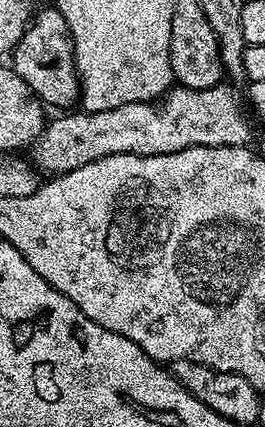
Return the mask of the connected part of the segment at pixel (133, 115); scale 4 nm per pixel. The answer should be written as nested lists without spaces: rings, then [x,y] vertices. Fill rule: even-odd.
[[[176,85],[150,103],[118,105],[105,111],[76,110],[57,114],[60,116],[45,126],[30,148],[31,162],[41,172],[49,171],[49,176],[64,175],[107,155],[165,155],[191,147],[242,147],[249,142],[248,123],[240,116],[240,103],[227,85],[210,89]]]

